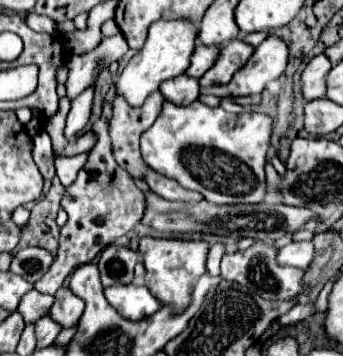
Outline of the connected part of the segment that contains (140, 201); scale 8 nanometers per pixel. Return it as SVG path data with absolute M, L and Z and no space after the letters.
M97 119L91 131L97 135L97 143L89 151L89 159L77 173L77 179L65 189L65 195L61 199L61 207L67 211L69 219L61 229L59 249L49 271L41 277L41 281L35 283L35 289L41 293L55 295L67 275L71 275L77 267L93 261L103 251L103 247L131 231L141 221L147 207L145 193L135 185L133 175L117 167L117 161L113 159L107 121Z

